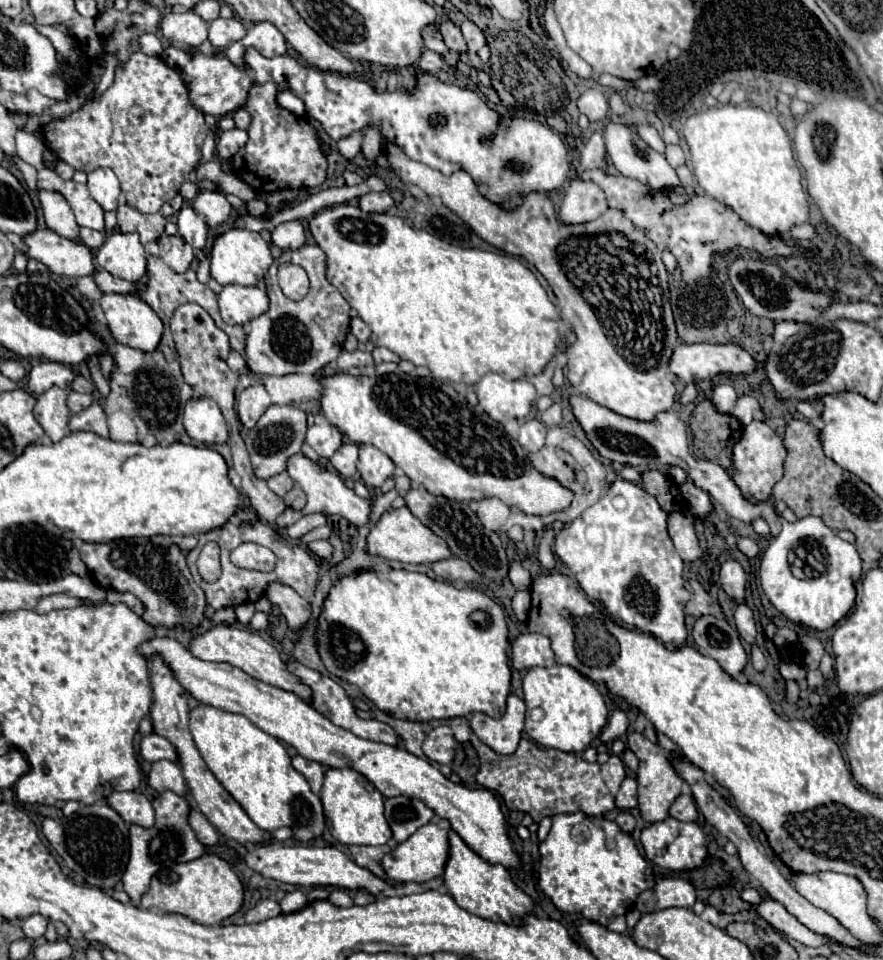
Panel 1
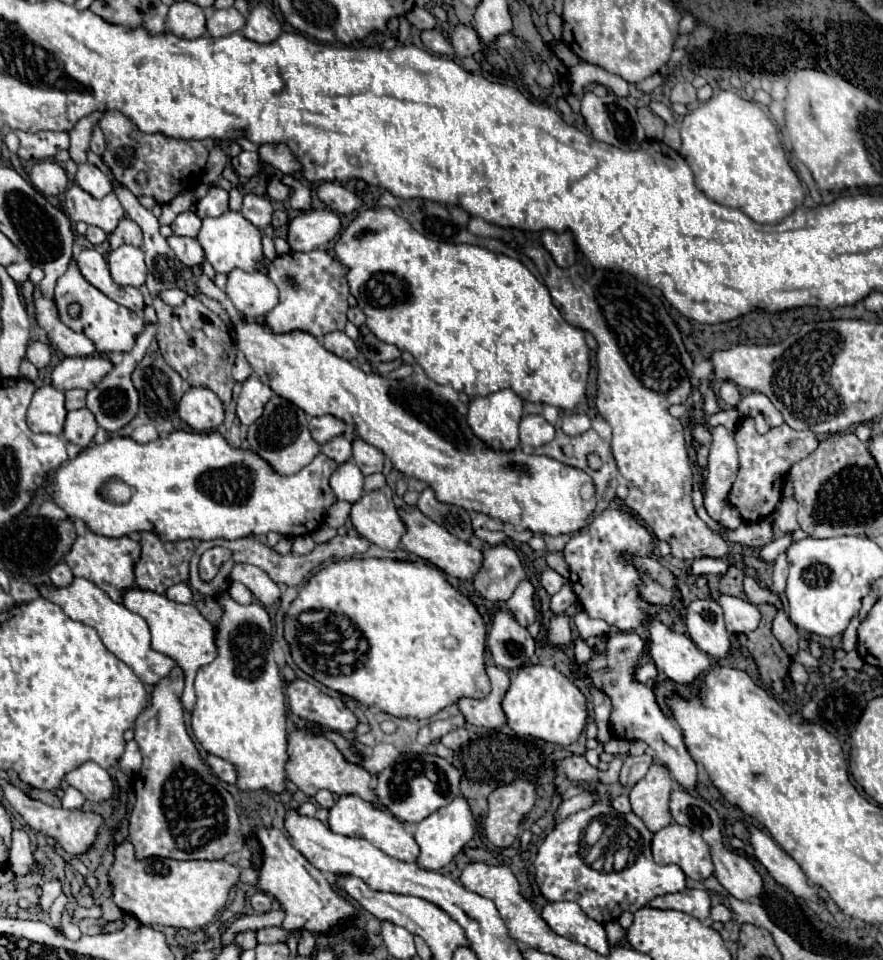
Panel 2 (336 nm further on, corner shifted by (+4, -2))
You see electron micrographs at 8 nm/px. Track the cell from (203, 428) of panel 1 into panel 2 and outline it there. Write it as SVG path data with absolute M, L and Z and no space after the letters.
M198 386L182 396L178 414L196 432L210 432L224 422L224 404L210 388Z

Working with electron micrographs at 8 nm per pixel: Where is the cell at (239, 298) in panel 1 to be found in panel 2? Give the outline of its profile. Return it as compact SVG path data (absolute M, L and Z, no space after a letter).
M232 270L228 274L226 294L246 318L260 318L278 304L278 288L262 272Z

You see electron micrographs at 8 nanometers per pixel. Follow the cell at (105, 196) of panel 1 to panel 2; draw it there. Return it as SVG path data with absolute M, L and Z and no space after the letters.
M78 164L78 172L76 172L76 184L86 190L88 194L92 194L94 198L104 198L106 194L112 192L112 182L110 178L94 164Z

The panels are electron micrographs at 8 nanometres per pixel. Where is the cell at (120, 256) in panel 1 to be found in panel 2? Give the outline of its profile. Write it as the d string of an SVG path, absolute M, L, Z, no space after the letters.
M122 244L120 248L112 250L108 256L108 266L112 278L120 286L136 286L140 288L146 282L146 264L144 252L136 246Z

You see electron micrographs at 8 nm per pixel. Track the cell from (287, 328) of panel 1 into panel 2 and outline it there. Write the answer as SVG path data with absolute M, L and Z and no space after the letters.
M324 250L312 252L288 252L278 256L268 266L268 276L280 290L278 306L268 312L266 324L272 332L282 334L290 330L304 330L316 338L322 338L328 332L344 330L346 310L348 310L348 268L340 264L332 254Z

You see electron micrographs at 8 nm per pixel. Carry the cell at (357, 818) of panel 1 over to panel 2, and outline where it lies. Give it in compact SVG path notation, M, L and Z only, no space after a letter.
M340 796L338 802L334 804L334 808L330 808L328 824L336 834L364 838L370 844L374 844L376 848L380 848L382 852L386 852L388 856L400 860L400 862L416 862L416 856L420 854L420 848L418 848L414 836L406 832L406 828L400 820L396 820L388 812L378 810L374 804L370 804L370 802L366 802L358 796Z

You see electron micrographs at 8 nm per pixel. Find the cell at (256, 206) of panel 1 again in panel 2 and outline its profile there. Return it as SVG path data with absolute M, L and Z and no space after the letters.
M246 194L240 212L242 212L244 218L250 220L254 226L258 226L258 228L266 228L266 226L270 226L274 208L272 208L272 202L270 202L266 196Z

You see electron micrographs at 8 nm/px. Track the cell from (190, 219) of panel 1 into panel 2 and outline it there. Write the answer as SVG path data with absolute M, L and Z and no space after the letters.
M182 212L180 216L176 216L176 220L170 224L172 232L176 236L198 236L200 232L200 218L196 216L196 212Z

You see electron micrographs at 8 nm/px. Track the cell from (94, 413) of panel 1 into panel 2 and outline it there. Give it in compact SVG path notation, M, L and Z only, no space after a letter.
M80 408L76 412L68 412L62 434L66 436L68 442L86 448L92 444L96 430L98 430L98 424L94 414L88 408Z

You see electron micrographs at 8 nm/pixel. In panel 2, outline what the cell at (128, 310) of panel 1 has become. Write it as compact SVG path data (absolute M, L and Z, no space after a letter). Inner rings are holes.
M70 260L68 270L64 272L64 276L60 276L60 280L56 282L56 290L54 290L54 302L58 308L58 316L64 324L68 324L68 328L72 328L74 332L80 332L84 336L88 336L98 352L130 352L136 336L144 330L146 322L134 314L132 310L116 304L114 300L110 300L108 296L104 296L98 288L94 288L78 270L76 260ZM70 302L78 302L82 306L82 314L78 320L68 316L68 304Z

